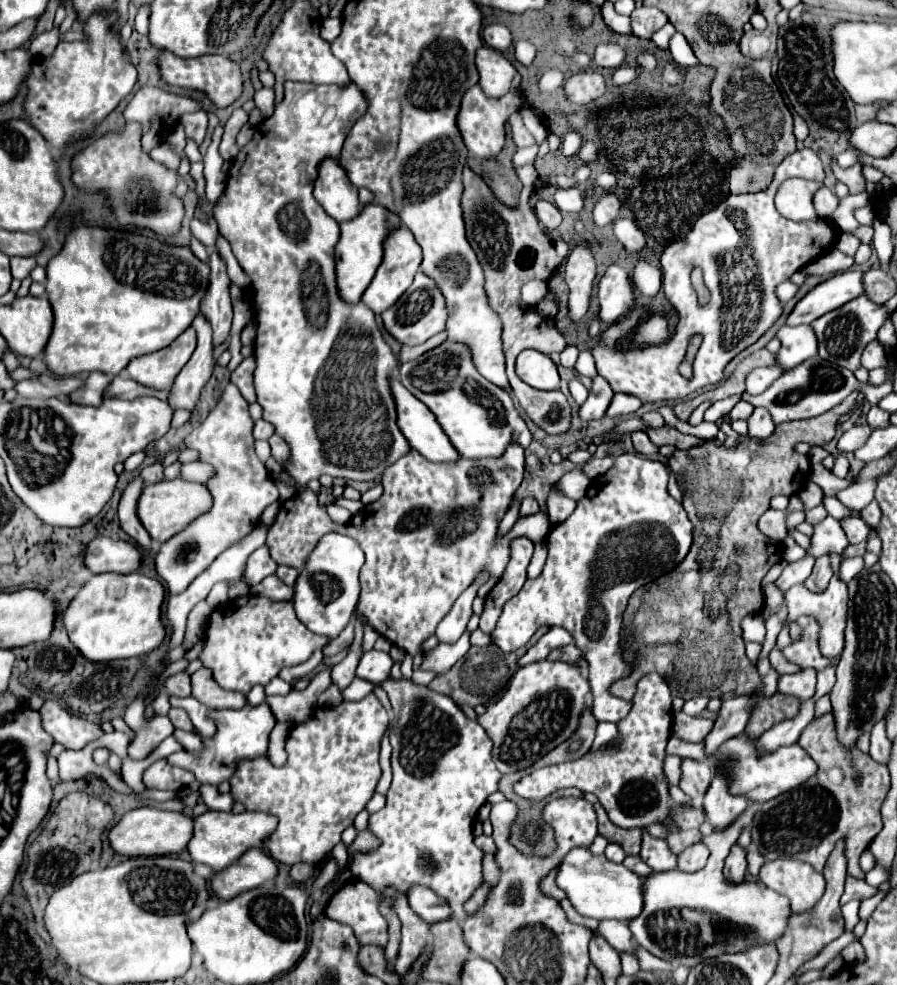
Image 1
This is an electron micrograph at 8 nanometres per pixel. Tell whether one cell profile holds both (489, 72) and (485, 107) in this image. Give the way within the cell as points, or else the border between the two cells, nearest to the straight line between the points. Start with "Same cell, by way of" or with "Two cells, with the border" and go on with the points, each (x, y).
Two cells, with the border (479, 84), (482, 87), (484, 94), (486, 94), (486, 96), (489, 96), (490, 98), (503, 98), (506, 94), (509, 94), (512, 91)

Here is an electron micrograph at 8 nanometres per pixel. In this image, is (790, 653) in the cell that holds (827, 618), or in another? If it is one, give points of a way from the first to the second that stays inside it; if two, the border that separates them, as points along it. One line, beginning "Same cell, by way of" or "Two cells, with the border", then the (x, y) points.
Two cells, with the border (803, 615), (814, 617), (818, 621), (820, 627), (818, 646), (822, 656), (829, 659), (839, 657)

